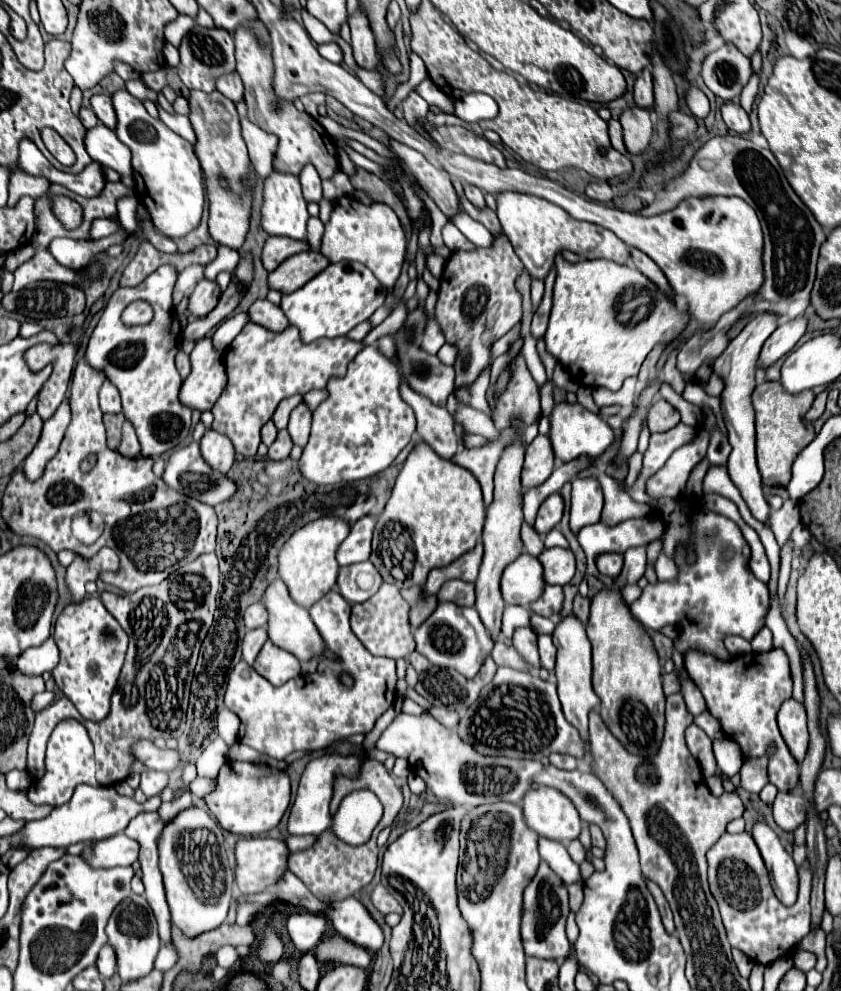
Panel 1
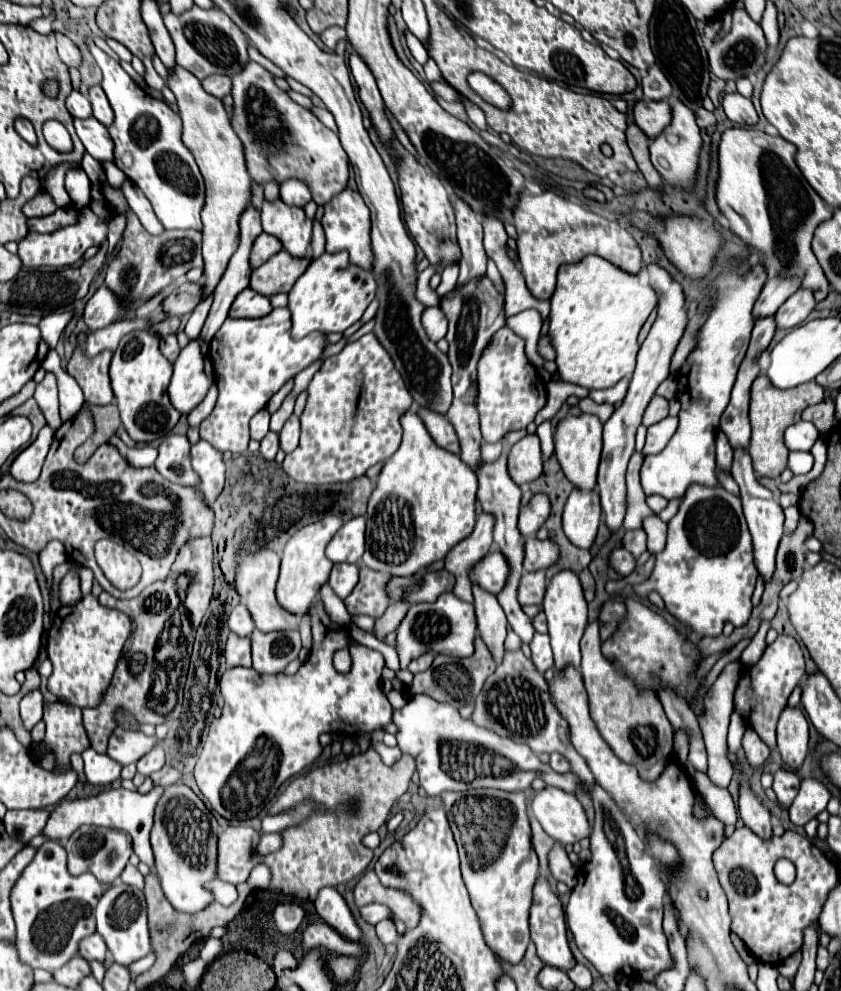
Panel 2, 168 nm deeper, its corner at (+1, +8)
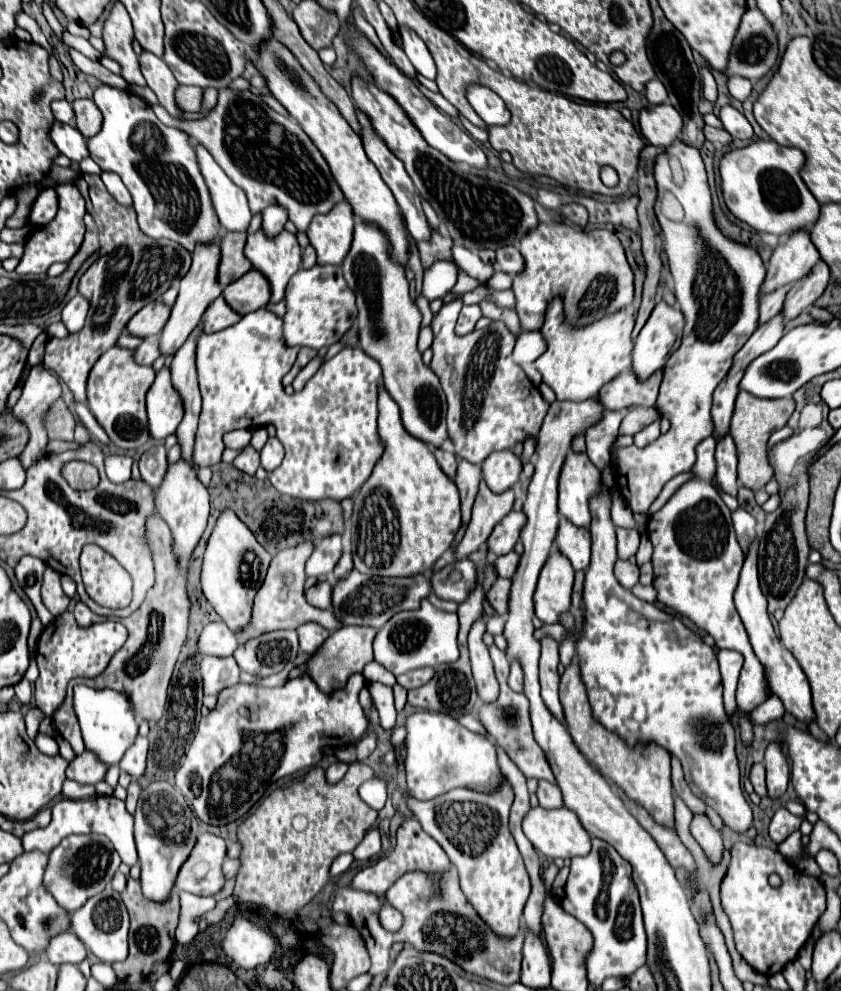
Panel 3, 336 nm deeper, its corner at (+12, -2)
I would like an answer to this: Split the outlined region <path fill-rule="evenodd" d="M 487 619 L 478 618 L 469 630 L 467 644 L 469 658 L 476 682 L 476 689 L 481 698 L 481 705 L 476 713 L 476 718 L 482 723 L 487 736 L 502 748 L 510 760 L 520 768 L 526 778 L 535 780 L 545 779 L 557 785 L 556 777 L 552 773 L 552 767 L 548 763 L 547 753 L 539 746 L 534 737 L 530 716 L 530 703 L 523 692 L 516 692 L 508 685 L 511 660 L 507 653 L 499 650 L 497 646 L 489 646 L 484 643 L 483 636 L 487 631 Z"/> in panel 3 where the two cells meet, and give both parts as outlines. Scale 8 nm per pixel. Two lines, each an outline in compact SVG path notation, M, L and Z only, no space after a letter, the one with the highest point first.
M483 617L472 623L467 644L477 692L483 703L490 703L498 697L499 682L495 676L494 663L491 660L489 647L483 640L487 631L486 624L487 619Z
M489 646L491 660L494 663L495 676L499 682L499 693L496 700L490 703L481 703L476 718L482 723L487 736L502 748L503 752L510 757L510 760L520 768L526 778L535 780L545 779L552 784L557 785L556 777L552 773L552 767L548 763L547 753L539 746L534 737L530 716L530 703L528 697L523 692L516 692L508 685L508 677L510 674L511 660L507 657L507 653L499 650L497 646Z

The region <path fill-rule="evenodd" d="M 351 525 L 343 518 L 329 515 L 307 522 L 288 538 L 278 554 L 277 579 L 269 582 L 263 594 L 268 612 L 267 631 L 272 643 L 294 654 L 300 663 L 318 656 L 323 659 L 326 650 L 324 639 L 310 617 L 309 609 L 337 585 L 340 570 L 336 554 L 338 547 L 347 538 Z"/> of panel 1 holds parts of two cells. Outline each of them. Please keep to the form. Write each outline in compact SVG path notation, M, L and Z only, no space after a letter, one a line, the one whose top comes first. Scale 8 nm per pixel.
M329 515L307 522L288 538L278 554L277 577L288 588L297 605L310 609L320 598L331 592L337 585L340 570L336 554L338 547L347 538L351 525L343 518Z
M277 578L273 582L269 582L268 589L263 594L263 602L268 612L267 631L272 643L294 654L300 663L308 662L315 656L323 659L322 654L326 650L326 645L310 617L309 609L297 605L297 602L293 601L291 593L282 580Z

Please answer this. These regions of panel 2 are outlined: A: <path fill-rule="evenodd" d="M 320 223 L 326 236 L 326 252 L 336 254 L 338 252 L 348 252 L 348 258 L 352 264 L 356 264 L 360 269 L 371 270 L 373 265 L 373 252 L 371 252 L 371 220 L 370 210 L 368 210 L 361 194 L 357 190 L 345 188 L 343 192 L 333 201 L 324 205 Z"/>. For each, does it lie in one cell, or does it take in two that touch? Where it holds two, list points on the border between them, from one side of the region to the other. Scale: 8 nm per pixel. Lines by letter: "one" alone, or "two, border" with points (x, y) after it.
A: one

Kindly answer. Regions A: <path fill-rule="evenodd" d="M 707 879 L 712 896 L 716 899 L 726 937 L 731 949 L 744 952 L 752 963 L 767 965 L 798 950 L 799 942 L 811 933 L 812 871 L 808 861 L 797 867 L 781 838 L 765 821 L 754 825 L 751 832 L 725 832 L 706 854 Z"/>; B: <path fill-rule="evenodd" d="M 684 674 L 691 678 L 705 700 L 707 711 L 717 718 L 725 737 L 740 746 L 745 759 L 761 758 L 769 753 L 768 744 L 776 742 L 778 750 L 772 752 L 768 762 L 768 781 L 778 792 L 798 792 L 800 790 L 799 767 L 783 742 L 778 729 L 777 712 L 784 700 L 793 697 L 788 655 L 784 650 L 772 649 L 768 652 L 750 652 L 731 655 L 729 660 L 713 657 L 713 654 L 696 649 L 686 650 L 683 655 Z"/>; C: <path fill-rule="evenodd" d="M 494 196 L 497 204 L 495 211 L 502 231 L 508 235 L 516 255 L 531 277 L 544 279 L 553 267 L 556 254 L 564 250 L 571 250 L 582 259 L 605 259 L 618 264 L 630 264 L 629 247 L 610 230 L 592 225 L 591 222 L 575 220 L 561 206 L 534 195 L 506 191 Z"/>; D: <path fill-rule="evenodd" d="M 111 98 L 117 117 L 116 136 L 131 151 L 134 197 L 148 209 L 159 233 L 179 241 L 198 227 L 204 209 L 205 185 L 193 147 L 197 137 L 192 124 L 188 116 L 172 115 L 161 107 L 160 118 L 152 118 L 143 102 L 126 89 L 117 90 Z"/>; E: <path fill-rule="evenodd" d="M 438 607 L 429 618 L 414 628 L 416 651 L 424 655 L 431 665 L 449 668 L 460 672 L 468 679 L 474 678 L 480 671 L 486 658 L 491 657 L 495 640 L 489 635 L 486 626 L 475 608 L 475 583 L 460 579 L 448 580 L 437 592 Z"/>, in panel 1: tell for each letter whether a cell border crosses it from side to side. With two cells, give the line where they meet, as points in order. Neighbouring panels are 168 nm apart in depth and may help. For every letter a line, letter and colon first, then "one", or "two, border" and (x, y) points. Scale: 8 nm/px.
A: two, border (751, 834), (763, 859), (773, 894), (784, 905), (791, 905), (797, 897), (798, 867)
B: one
C: one
D: two, border (159, 119), (183, 137), (192, 147)
E: two, border (439, 602), (453, 601), (458, 605), (474, 607)

